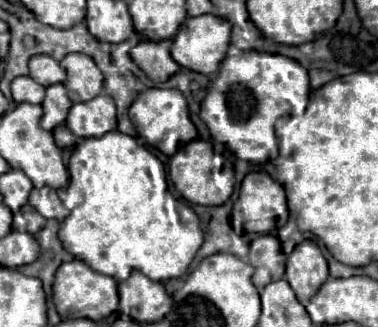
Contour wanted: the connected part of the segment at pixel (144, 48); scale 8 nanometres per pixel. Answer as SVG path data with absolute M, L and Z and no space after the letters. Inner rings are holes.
M140 41L130 49L132 61L152 79L152 81L168 81L180 65L170 57L170 41Z

